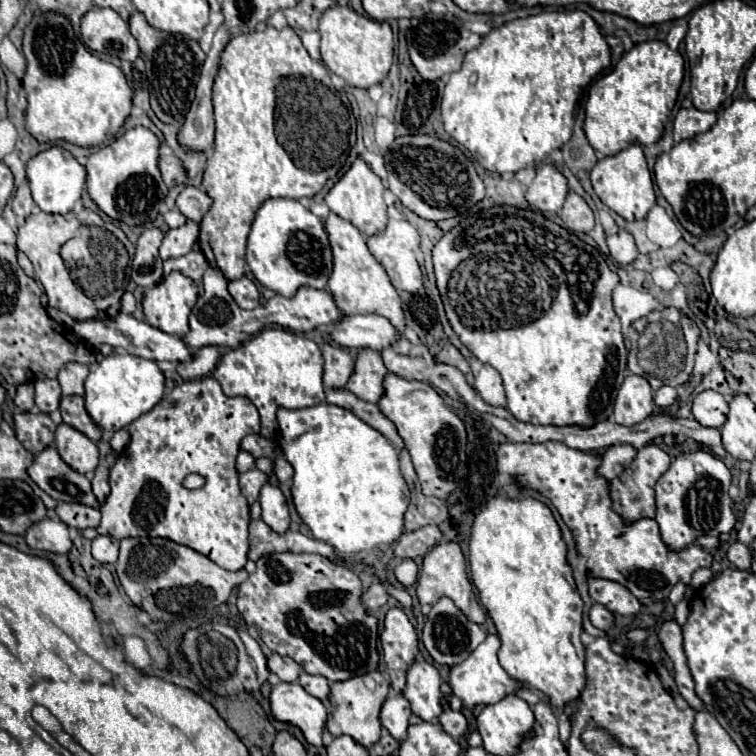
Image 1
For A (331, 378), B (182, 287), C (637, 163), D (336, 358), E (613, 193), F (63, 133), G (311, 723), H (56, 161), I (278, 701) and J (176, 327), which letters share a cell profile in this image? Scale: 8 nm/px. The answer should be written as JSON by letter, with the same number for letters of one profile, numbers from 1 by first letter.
{"A":1,"B":2,"C":3,"D":1,"E":3,"F":4,"G":5,"H":6,"I":5,"J":2}

